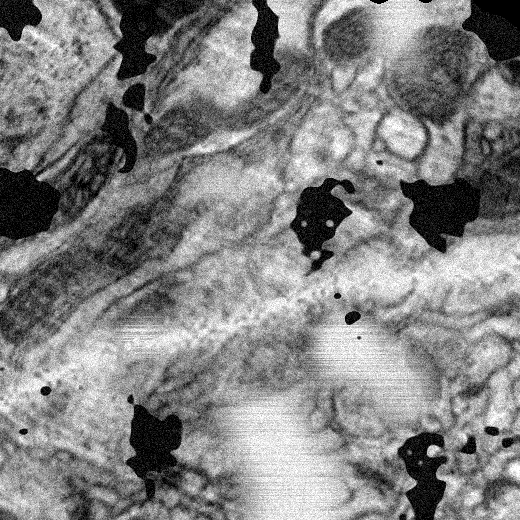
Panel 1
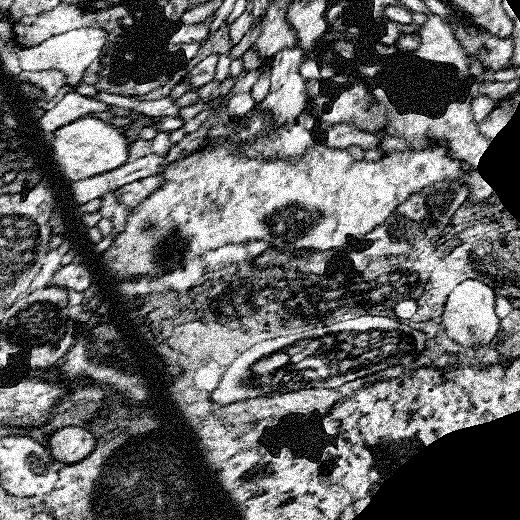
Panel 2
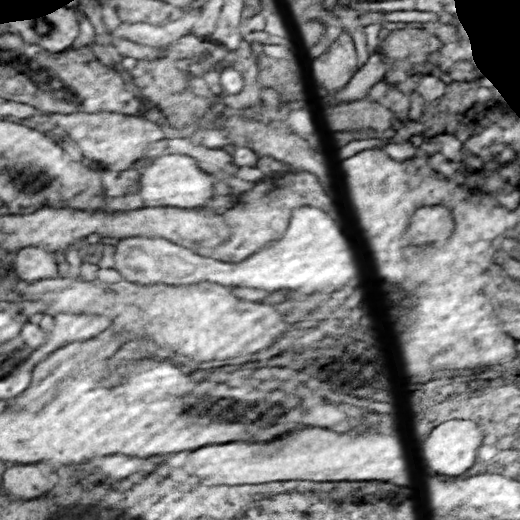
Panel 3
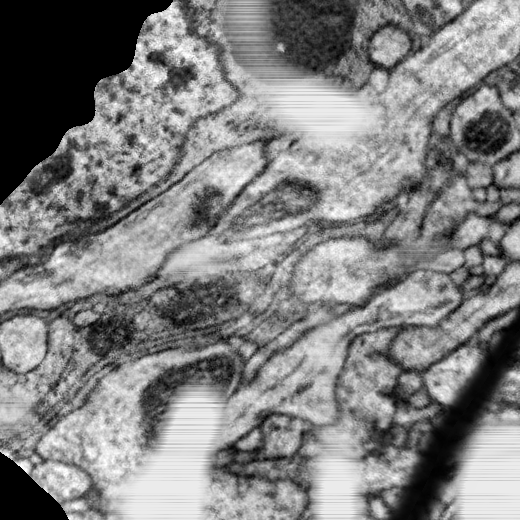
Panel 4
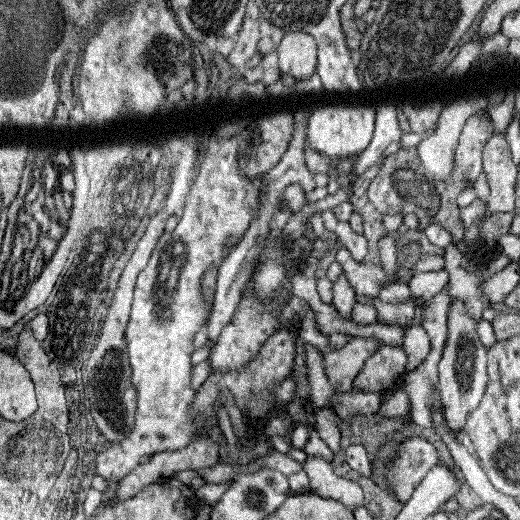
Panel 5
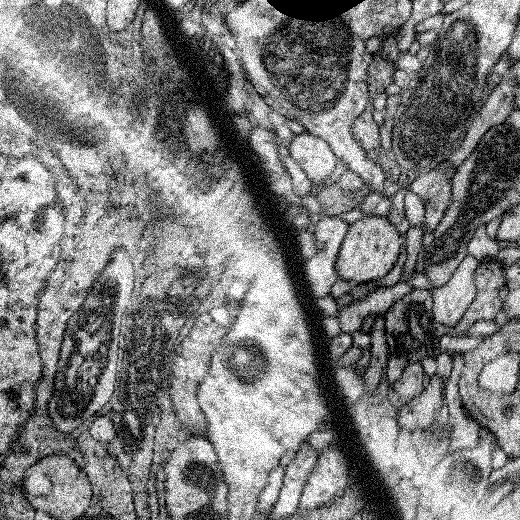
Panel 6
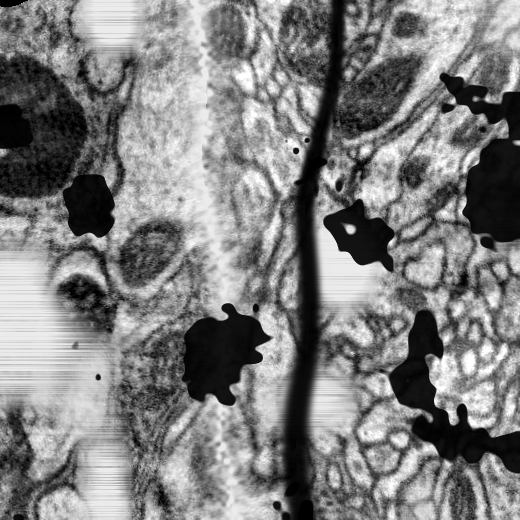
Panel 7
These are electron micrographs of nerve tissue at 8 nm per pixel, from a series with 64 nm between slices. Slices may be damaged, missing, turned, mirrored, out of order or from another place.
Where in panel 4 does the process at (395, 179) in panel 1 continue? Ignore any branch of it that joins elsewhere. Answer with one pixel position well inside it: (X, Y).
(493, 266)

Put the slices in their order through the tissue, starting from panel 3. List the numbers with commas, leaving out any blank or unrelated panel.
3, 4, 7, 1, 5, 2, 6

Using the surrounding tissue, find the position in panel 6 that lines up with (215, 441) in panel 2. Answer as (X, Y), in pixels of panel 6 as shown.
(90, 214)

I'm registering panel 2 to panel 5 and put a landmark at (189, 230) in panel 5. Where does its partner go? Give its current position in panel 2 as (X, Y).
(266, 218)

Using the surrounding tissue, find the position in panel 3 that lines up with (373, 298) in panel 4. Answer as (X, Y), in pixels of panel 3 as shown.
(192, 284)

